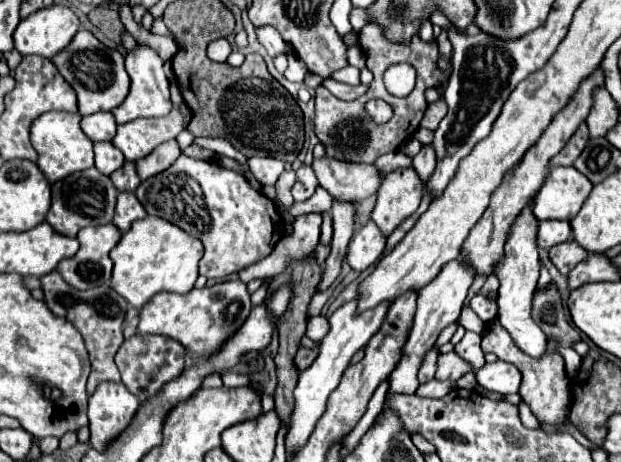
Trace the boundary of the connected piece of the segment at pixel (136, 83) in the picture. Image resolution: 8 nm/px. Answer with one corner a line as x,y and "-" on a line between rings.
139,44
133,52
127,54
125,68
127,68
127,74
131,78
131,90
129,90
125,102
113,110
113,116
115,116
117,124
125,124
125,122
131,122
135,118
167,116
171,112
169,80
167,80
167,76
163,72
163,60
159,58
159,54
155,50

